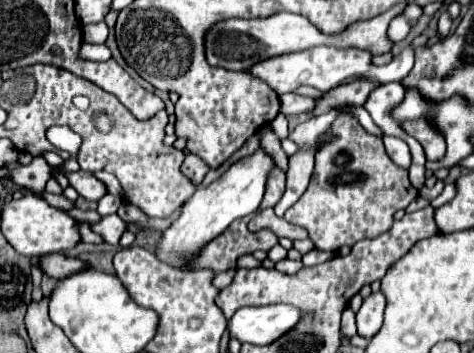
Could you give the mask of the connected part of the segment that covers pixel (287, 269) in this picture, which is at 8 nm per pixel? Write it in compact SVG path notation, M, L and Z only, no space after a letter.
M281 259L275 263L275 269L281 273L297 273L297 269L301 269L303 263L301 261L293 261L293 259Z

